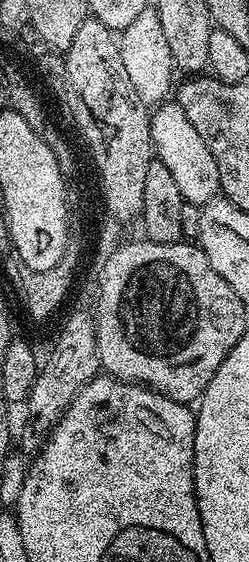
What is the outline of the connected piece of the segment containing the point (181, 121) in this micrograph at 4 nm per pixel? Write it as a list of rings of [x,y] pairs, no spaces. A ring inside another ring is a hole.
[[[168,100],[150,114],[152,124],[152,148],[155,157],[166,164],[174,180],[178,183],[178,192],[182,192],[185,202],[193,202],[203,206],[205,202],[220,194],[220,177],[218,164],[214,164],[214,156],[210,156],[210,148],[206,148],[206,140],[198,136],[194,124],[186,120],[186,112],[175,100]]]

